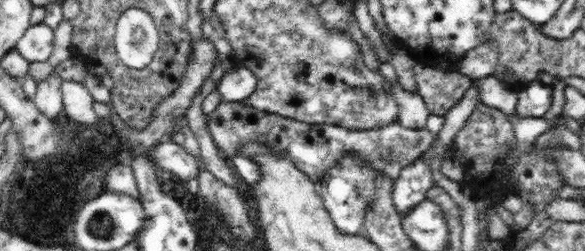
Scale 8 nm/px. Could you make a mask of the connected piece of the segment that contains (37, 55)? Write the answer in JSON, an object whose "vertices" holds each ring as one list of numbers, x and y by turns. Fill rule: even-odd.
{"vertices":[[43,22,32,25,16,43,16,50,28,61,46,61,53,51,54,29]]}

